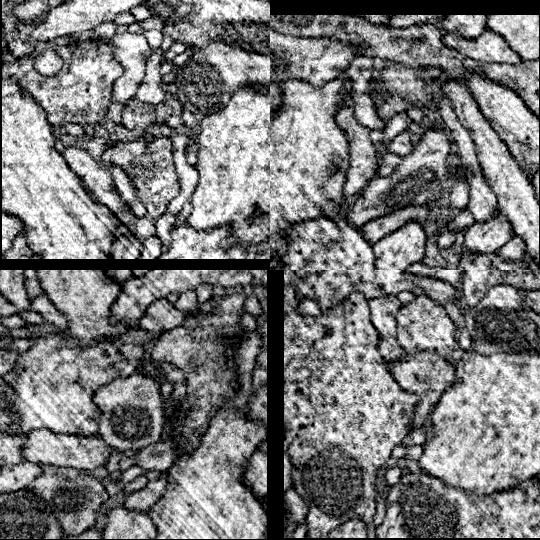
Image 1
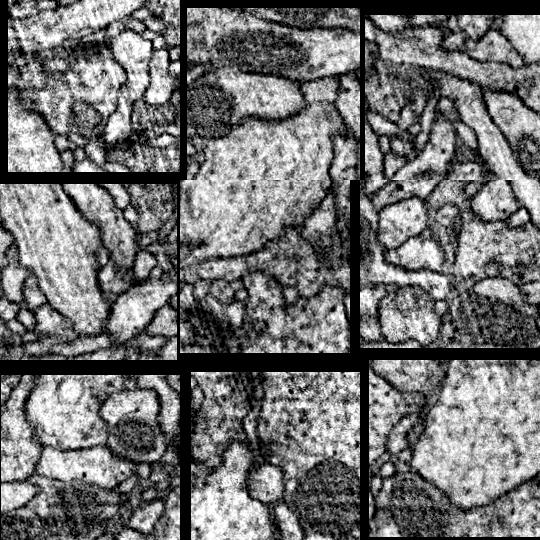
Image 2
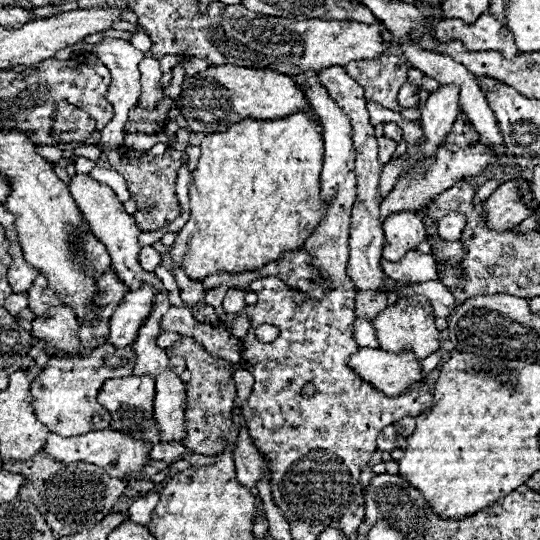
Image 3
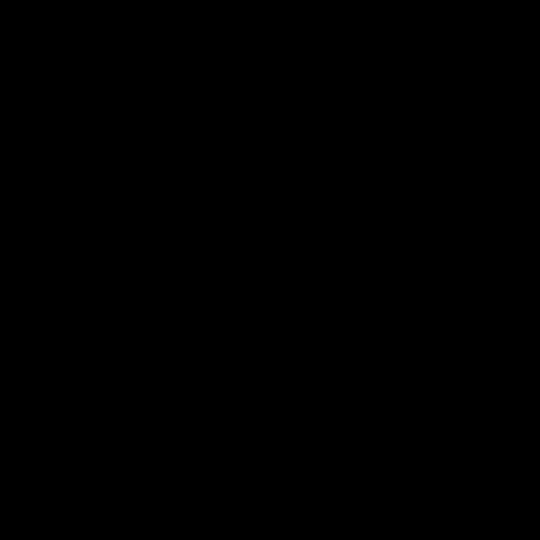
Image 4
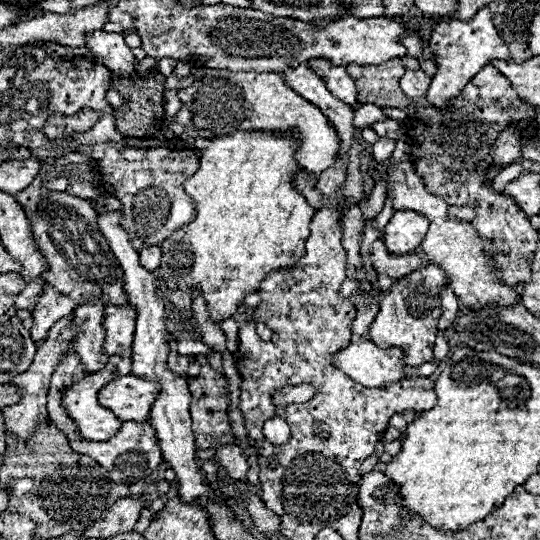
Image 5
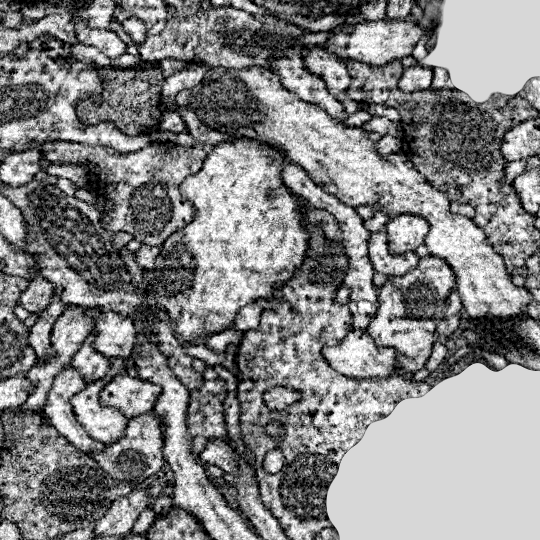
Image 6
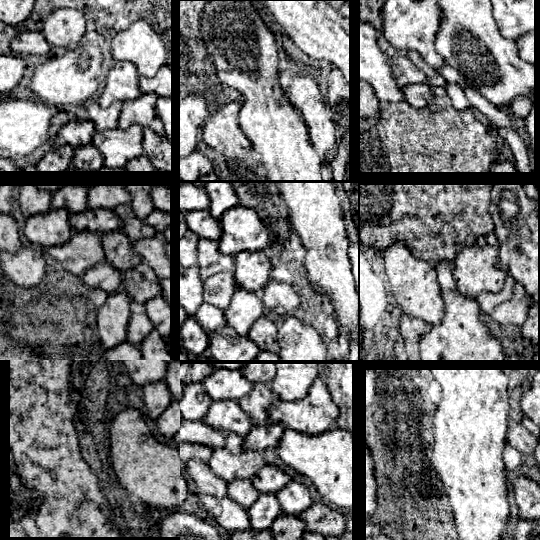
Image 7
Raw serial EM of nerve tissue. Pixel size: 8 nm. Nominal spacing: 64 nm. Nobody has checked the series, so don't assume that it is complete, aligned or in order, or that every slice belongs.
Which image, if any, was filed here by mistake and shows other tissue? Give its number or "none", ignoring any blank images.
7

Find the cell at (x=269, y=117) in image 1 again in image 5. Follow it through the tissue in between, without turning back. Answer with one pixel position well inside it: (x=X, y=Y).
(x=250, y=221)

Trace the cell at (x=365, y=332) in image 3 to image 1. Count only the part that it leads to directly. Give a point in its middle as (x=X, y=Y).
(x=389, y=348)

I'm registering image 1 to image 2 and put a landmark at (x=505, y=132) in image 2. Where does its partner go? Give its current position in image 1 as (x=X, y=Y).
(x=499, y=131)

